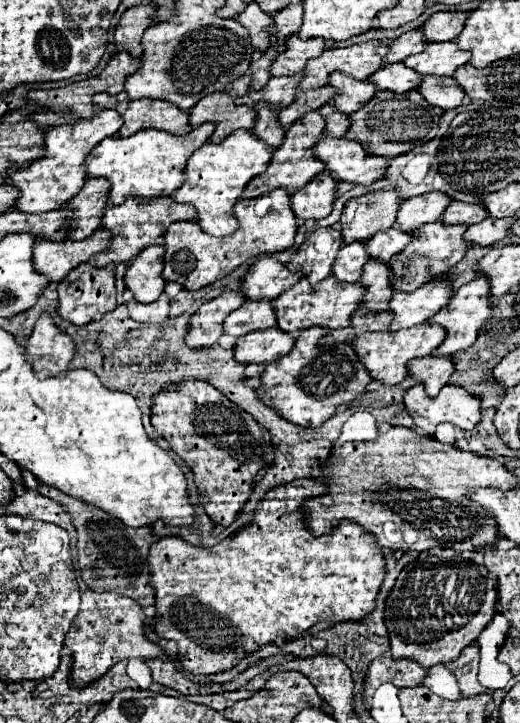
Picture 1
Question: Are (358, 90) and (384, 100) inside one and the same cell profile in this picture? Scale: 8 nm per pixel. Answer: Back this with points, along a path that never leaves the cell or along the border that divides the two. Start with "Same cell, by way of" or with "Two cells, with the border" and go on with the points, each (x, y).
Two cells, with the border (348, 114), (358, 111), (363, 105), (365, 105), (365, 103), (368, 103), (372, 98), (374, 98), (378, 90)

